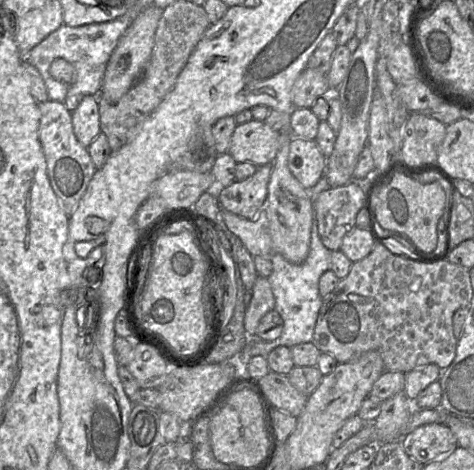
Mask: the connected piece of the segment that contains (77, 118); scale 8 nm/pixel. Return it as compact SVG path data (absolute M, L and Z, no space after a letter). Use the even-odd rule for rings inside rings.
M84 96L78 107L71 112L73 132L78 142L88 148L101 132L98 96Z

